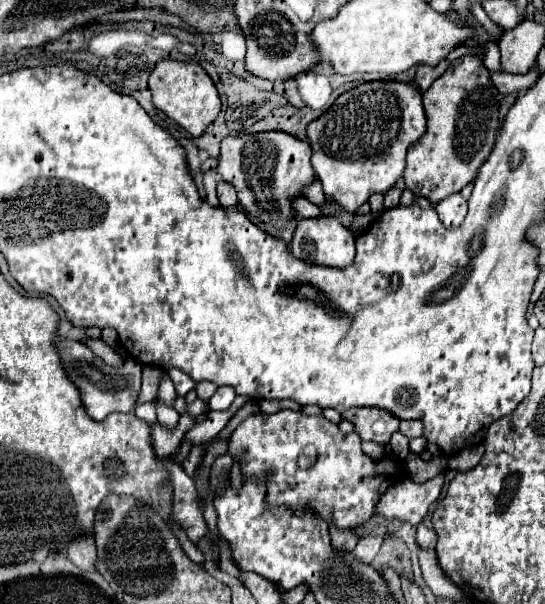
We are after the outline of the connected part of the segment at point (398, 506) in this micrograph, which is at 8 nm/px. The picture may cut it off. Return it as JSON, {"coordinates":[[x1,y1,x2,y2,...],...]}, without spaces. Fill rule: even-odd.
{"coordinates":[[446,472,424,484,416,484,408,478,392,484,376,506,378,513,386,519,402,520,418,526,424,520,430,504,438,500,444,486,444,476]]}

